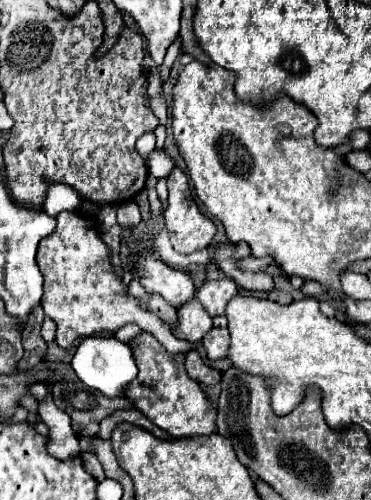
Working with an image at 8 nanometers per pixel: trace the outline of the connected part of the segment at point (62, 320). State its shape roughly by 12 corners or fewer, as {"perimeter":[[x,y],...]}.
{"perimeter":[[60,212],[40,242],[56,342],[136,322],[171,355],[192,343],[126,296],[94,218]]}

